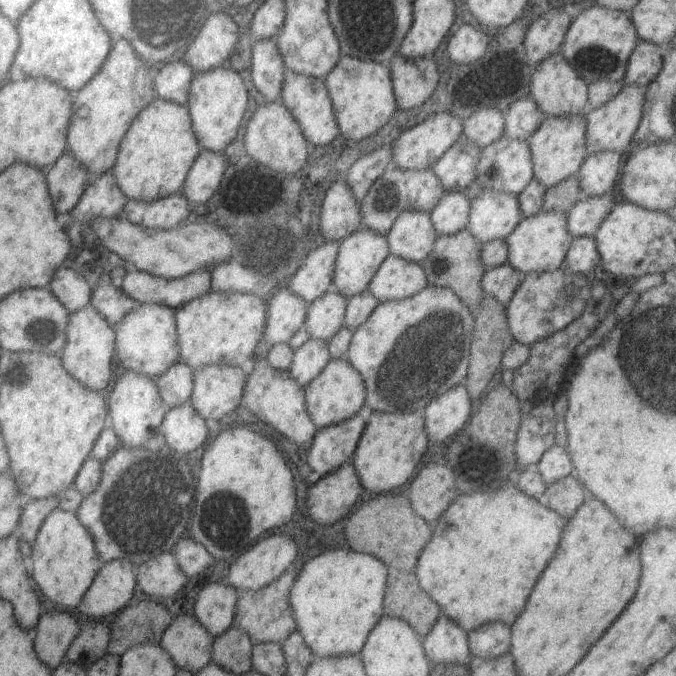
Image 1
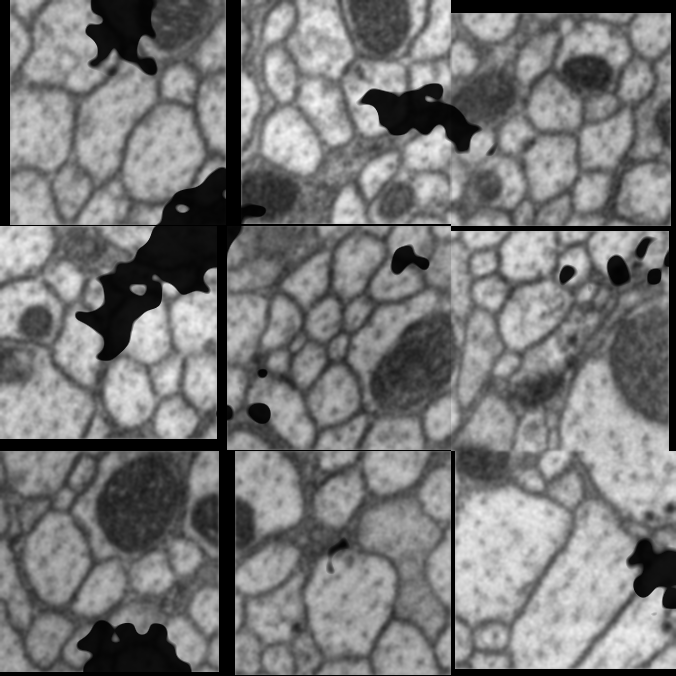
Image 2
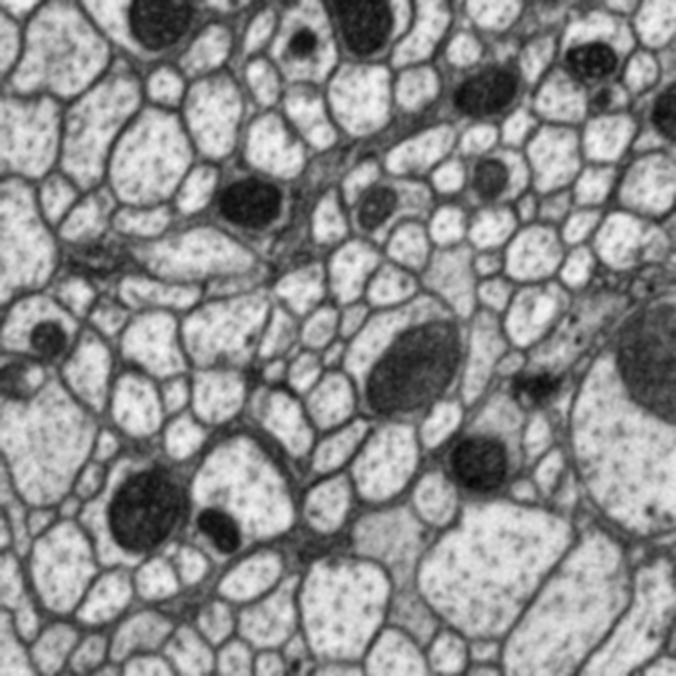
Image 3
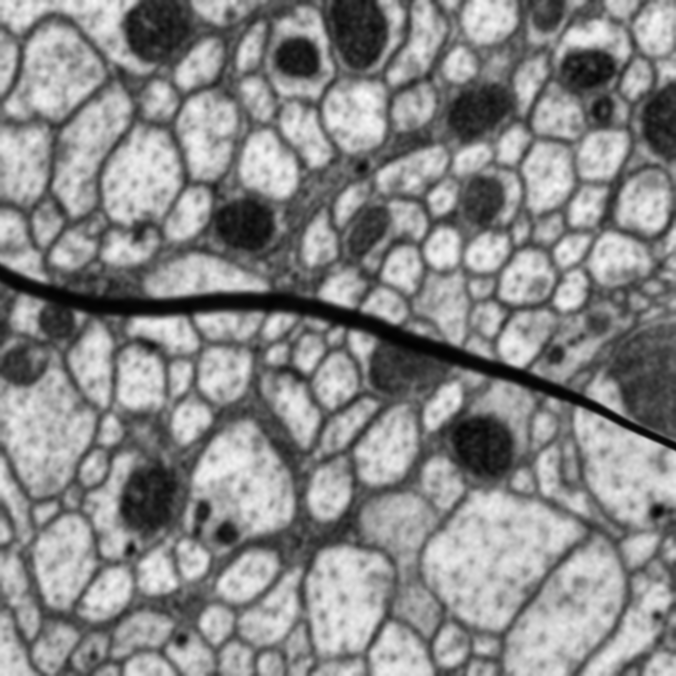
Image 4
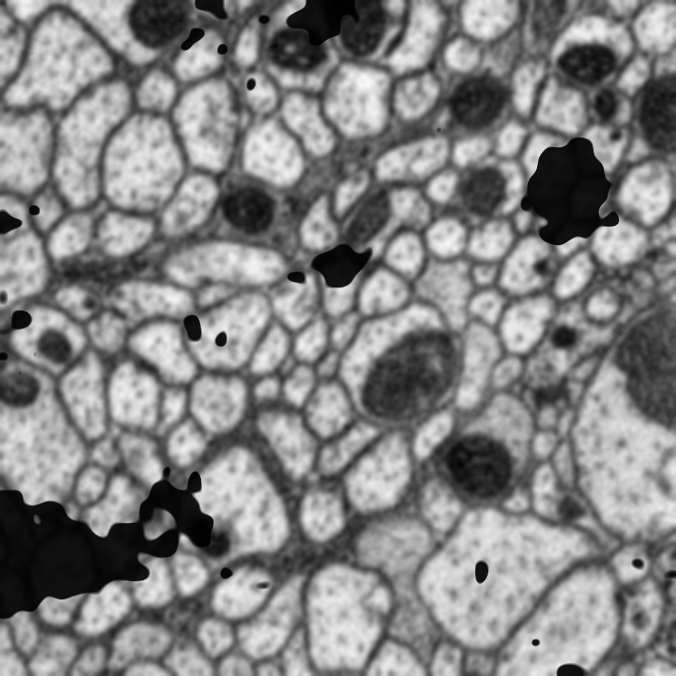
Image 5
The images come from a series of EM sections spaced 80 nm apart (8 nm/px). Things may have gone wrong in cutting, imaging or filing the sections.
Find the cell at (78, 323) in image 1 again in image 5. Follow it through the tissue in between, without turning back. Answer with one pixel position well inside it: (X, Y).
(82, 389)

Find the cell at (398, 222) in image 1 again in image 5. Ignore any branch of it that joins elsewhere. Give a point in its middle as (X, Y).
(405, 253)

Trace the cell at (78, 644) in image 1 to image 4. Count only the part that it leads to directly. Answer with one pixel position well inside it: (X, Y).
(94, 648)

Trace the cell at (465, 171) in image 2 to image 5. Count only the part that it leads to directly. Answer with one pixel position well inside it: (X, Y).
(438, 191)

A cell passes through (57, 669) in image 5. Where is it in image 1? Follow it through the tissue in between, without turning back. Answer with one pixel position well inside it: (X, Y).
(55, 630)

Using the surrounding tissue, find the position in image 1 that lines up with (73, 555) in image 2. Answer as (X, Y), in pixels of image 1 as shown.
(80, 560)

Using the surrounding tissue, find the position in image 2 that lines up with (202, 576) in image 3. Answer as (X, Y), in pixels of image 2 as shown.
(195, 571)

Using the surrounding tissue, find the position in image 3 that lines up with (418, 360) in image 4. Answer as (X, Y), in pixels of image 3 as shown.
(412, 384)

